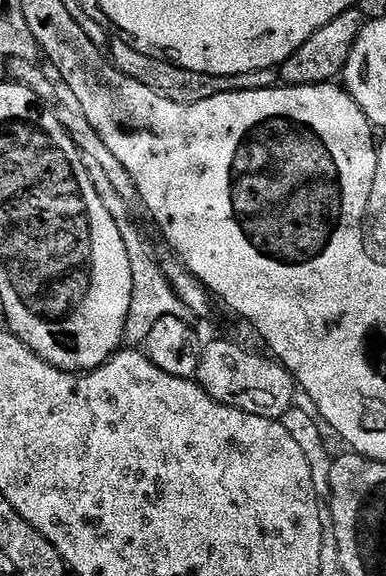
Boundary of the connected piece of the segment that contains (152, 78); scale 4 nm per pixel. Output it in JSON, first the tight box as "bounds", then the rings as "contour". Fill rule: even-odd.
{"bounds":[108,36,276,106],"contour":[[[114,36],[111,39],[108,54],[112,59],[112,65],[119,72],[140,84],[144,84],[144,88],[152,88],[152,92],[156,92],[181,106],[191,106],[200,100],[208,100],[211,96],[212,88],[220,88],[221,93],[227,94],[233,90],[269,90],[276,82],[274,70],[244,72],[236,76],[208,76],[204,72],[192,72],[188,68],[175,66],[173,62],[165,62],[163,58],[153,58],[144,52],[136,52],[136,48],[128,45],[123,38]]]}

